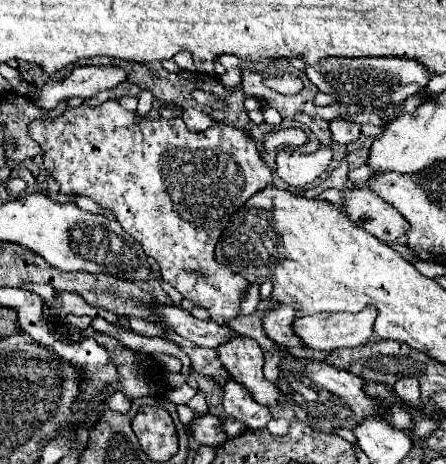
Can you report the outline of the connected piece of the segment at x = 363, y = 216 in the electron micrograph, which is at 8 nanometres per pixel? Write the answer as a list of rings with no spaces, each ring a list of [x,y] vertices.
[[[345,189],[345,207],[341,207],[353,223],[369,231],[381,241],[395,241],[409,231],[409,221],[385,199],[369,189]]]

